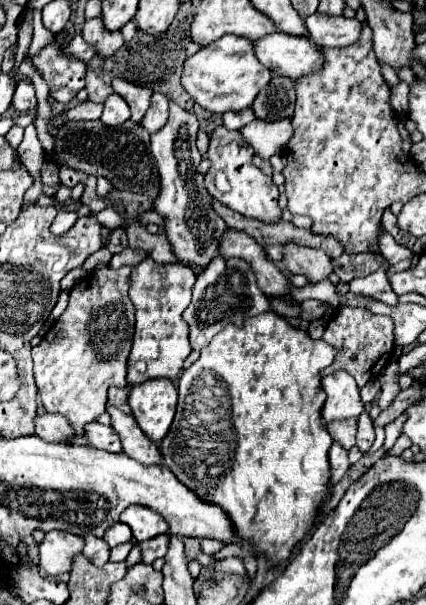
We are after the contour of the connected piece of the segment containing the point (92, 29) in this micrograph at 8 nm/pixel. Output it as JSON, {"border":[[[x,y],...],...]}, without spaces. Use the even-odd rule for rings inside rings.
{"border":[[[100,17],[90,19],[90,21],[84,23],[82,37],[84,37],[84,41],[86,41],[88,45],[92,45],[92,47],[96,49],[96,53],[98,53],[100,57],[110,57],[110,55],[114,55],[118,49],[122,49],[122,45],[124,45],[122,33],[120,33],[120,31],[116,31],[116,33],[106,31]]]}

